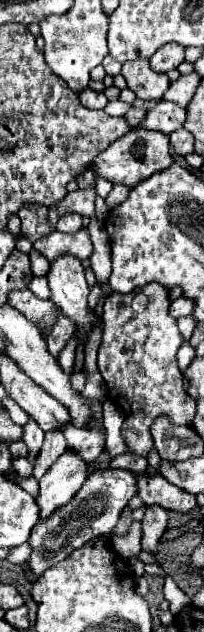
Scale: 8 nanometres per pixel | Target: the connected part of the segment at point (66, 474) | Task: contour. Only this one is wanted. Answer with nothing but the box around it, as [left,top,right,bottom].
[39,449,89,517]

